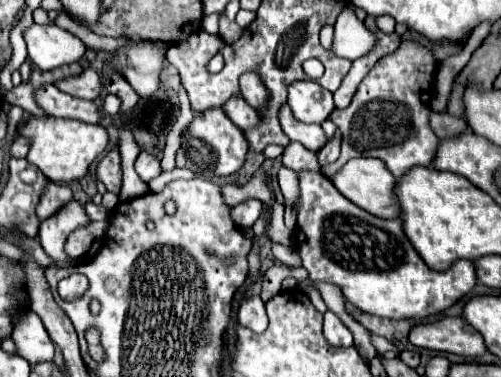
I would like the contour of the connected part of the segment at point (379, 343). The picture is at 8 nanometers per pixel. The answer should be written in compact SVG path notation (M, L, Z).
M371 333L371 338L373 341L373 345L375 345L375 348L377 349L377 352L379 354L384 354L385 352L392 350L396 353L396 358L400 359L400 356L399 356L400 352L394 346L394 344L392 344L386 338L374 335L372 333Z

